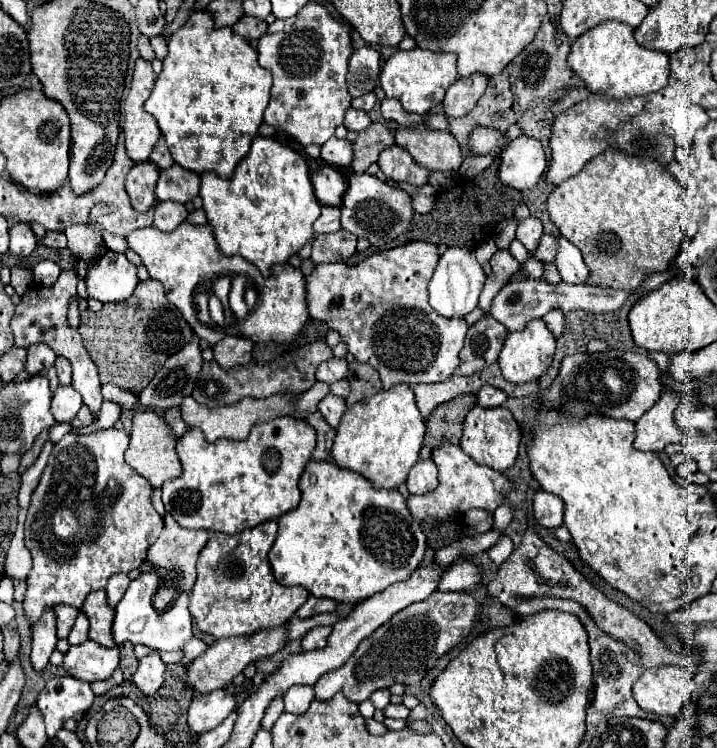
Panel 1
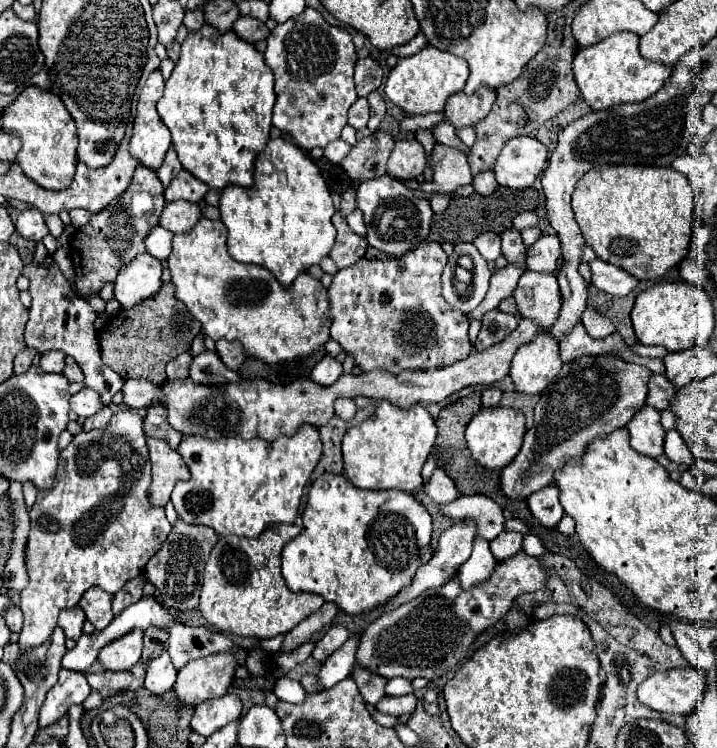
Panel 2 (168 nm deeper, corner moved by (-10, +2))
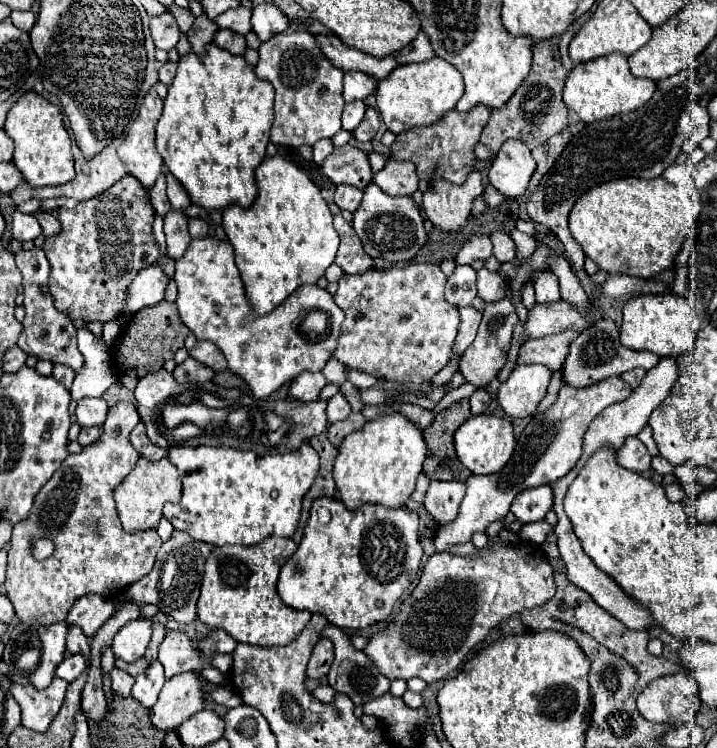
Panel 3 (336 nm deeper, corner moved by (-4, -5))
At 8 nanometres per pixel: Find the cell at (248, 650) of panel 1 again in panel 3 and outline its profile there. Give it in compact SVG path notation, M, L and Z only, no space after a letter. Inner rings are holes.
M193 671L171 677L151 707L151 725L159 731L175 731L183 721L203 709L201 697L201 681Z

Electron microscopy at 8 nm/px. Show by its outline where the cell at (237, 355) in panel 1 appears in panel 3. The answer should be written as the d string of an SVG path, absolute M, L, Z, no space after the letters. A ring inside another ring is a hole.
M197 341L195 347L189 351L189 355L193 359L197 359L199 363L211 367L215 373L227 369L227 361L225 361L223 353L217 351L217 347L213 343L209 343L209 341Z

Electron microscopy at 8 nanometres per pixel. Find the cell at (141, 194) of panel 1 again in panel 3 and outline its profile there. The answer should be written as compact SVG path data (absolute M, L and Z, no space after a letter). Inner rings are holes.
M125 175L119 183L115 183L105 193L89 201L81 201L75 207L59 207L57 219L61 223L61 233L45 237L45 243L43 243L45 257L51 265L49 291L53 295L57 309L67 313L71 319L101 321L103 325L107 321L117 319L125 309L127 289L133 283L133 277L143 267L149 267L159 261L159 247L151 229L155 211L149 203L147 191L139 185L135 177Z

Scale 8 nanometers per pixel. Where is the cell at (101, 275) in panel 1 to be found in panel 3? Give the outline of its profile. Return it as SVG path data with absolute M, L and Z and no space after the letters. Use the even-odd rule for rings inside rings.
M159 265L141 269L129 287L129 299L127 299L125 313L137 313L141 307L157 305L159 301L163 301L167 283L169 283L169 277L163 273Z

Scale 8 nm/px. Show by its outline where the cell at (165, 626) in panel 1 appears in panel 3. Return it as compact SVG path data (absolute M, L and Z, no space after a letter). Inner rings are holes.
M71 655L67 659L63 659L63 663L57 667L57 677L65 679L65 681L73 681L81 675L81 671L85 669L85 657L83 655Z

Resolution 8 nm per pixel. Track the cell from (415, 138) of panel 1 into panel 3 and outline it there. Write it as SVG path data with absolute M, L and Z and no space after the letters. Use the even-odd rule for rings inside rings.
M473 171L463 185L453 185L445 179L433 181L423 195L423 211L427 219L445 233L457 233L471 217L473 201L483 195L481 173Z

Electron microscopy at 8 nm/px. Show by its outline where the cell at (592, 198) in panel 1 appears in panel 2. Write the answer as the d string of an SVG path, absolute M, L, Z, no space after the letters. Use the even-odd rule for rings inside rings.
M607 164L589 170L577 182L573 212L587 246L601 260L627 270L637 280L657 280L675 268L689 250L693 196L689 178L673 168Z

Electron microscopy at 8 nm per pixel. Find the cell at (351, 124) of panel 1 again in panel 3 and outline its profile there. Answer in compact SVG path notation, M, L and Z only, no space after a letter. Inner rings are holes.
M363 101L347 103L343 109L343 129L353 131L363 121L363 115L365 115L365 103Z

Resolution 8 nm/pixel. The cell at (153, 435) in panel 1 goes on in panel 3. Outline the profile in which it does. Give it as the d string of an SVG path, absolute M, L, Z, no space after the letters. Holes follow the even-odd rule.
M139 457L133 473L129 473L129 477L125 477L125 481L121 481L121 485L117 485L117 489L113 491L113 499L117 505L121 527L127 533L157 529L159 519L163 517L163 505L177 503L181 499L181 477L177 473L177 467L173 467L167 457L163 457L161 461Z

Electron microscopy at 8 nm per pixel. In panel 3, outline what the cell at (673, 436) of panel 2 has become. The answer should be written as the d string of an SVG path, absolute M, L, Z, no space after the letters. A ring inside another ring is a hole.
M661 455L653 457L653 461L651 461L651 469L653 469L653 471L657 471L659 475L667 475L667 473L673 473L673 465L671 465L669 461L665 461Z

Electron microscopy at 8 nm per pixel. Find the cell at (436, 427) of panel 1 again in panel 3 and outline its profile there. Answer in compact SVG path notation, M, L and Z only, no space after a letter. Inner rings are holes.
M461 399L445 411L437 413L435 421L423 431L427 443L427 461L445 461L441 465L447 465L447 475L443 475L443 479L447 477L455 481L465 481L471 475L463 465L459 465L453 449L453 433L469 417L469 399Z

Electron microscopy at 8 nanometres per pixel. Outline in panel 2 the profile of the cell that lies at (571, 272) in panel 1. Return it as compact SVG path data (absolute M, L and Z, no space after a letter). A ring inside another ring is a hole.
M593 258L589 262L589 268L591 268L591 284L613 296L625 296L637 286L637 280L629 276L625 270L607 264L599 258Z

